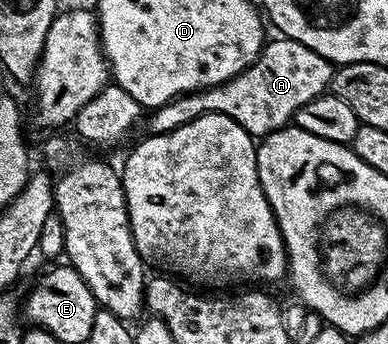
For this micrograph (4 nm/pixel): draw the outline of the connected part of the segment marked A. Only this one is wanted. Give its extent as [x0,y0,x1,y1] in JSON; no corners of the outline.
[145,36,333,136]

